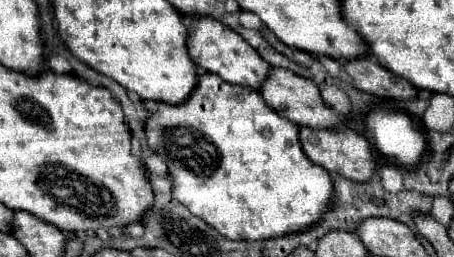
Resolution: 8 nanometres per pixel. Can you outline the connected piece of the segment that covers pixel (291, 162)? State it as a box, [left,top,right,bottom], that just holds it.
[145,74,333,240]

